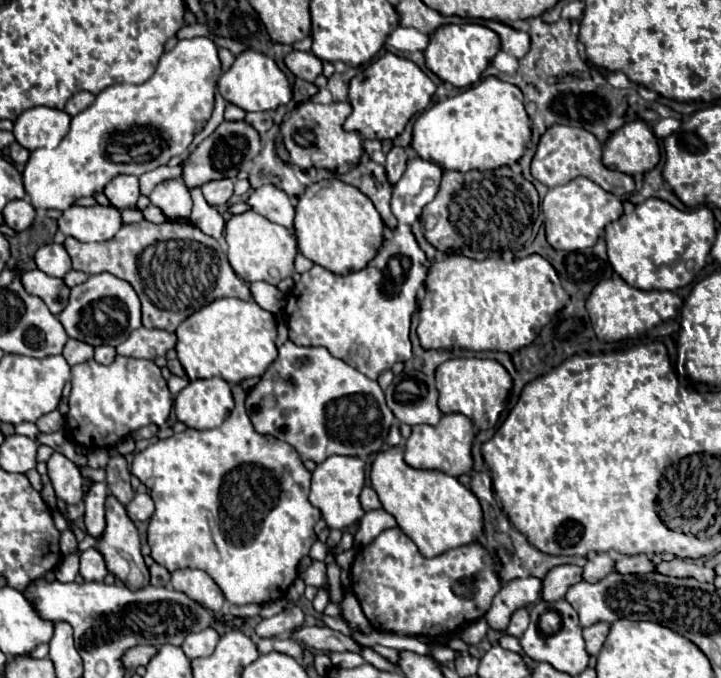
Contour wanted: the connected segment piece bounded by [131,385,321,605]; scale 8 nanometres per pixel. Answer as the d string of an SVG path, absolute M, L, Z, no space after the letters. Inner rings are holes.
M231 385L235 407L221 427L209 431L185 429L169 439L159 439L145 451L137 453L131 473L149 487L155 511L149 519L147 539L151 557L167 567L171 573L177 569L203 569L223 591L231 605L265 605L285 597L287 589L297 577L301 557L309 555L311 545L317 541L313 531L321 519L321 511L307 499L311 473L301 463L297 451L271 435L259 435L245 413L245 391L241 385ZM207 513L215 515L217 527L209 527Z

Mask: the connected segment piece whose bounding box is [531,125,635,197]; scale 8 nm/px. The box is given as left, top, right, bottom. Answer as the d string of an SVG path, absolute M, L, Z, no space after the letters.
M567 125L549 127L537 145L537 153L531 163L531 173L537 181L541 181L547 187L565 185L575 177L587 177L593 183L597 183L601 189L605 189L617 197L623 197L623 195L629 195L635 191L635 183L629 175L611 171L601 163L599 141L595 139L595 135L591 135L589 131L583 131L579 127L567 127Z

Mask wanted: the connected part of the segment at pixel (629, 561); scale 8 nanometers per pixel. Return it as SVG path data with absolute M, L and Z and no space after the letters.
M619 555L615 563L615 571L619 573L651 573L655 571L655 565L647 555Z

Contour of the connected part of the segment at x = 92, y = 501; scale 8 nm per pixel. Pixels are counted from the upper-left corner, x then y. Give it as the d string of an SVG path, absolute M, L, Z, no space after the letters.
M91 483L89 491L83 497L85 527L87 527L87 533L91 533L93 537L99 537L105 527L105 497L107 497L105 483Z

